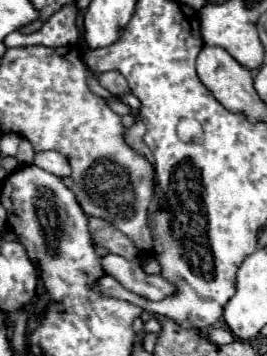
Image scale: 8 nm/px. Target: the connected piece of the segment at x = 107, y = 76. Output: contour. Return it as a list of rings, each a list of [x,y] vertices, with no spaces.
[[[109,70],[109,72],[99,74],[99,84],[101,84],[103,88],[107,88],[111,94],[117,94],[117,96],[129,92],[127,80],[125,80],[119,72],[115,72],[115,70]]]

